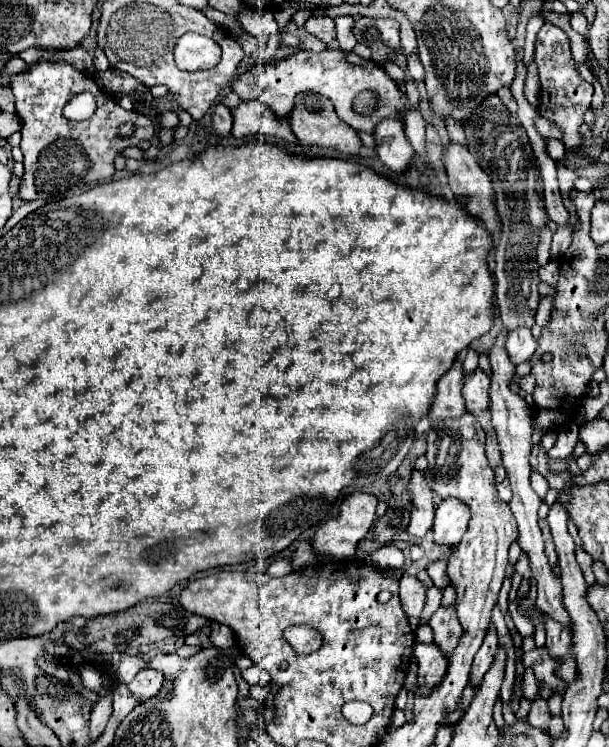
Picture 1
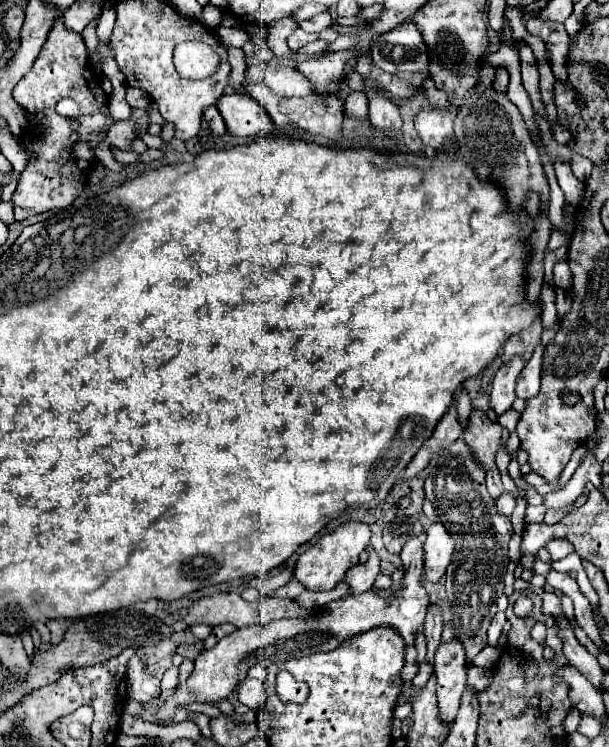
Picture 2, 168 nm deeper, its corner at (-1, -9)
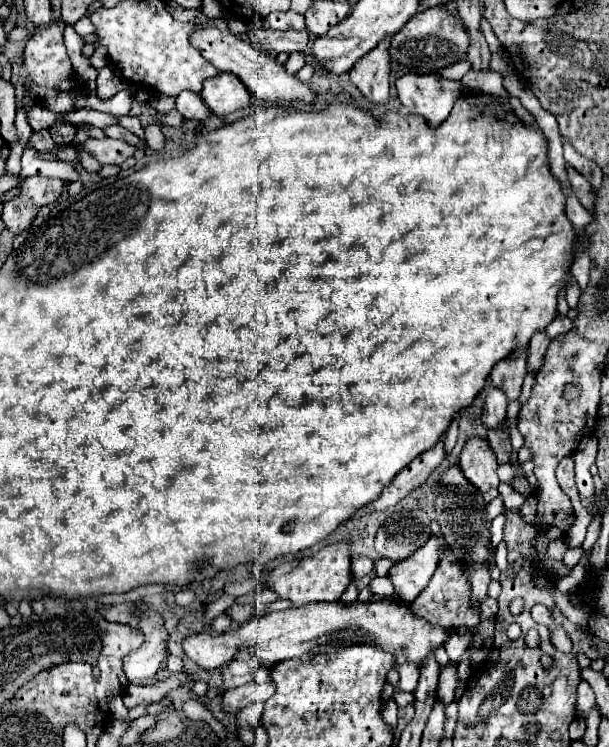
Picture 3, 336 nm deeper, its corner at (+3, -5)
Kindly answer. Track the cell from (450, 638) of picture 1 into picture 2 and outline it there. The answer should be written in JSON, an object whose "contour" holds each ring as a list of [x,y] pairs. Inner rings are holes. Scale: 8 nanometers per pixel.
{"contour":[[[458,639],[438,645],[434,655],[434,675],[438,681],[440,717],[448,725],[458,713],[460,697],[466,687],[466,653]]]}

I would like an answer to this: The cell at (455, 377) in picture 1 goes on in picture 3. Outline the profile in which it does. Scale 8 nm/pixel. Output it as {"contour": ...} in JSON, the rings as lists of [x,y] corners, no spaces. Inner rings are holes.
{"contour":[[[440,441],[436,447],[418,455],[410,465],[406,465],[406,469],[402,469],[402,473],[394,477],[394,481],[384,489],[384,493],[372,505],[366,507],[366,511],[372,513],[400,503],[410,491],[418,489],[428,481],[428,477],[442,463],[442,459],[444,459],[444,441]]]}

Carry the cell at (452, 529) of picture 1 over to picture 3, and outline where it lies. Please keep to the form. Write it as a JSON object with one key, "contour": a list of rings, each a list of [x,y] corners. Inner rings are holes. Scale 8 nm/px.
{"contour":[[[430,537],[430,541],[412,553],[406,561],[398,561],[386,577],[394,585],[394,599],[402,605],[410,605],[418,593],[428,585],[434,569],[438,565],[438,555],[442,549],[442,541],[438,537]]]}

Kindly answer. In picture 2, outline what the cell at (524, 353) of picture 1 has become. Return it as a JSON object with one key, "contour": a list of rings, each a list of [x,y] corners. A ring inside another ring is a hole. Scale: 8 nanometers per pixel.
{"contour":[[[512,357],[506,365],[502,365],[496,375],[494,375],[494,383],[492,383],[492,393],[490,393],[490,405],[494,407],[494,411],[500,415],[506,409],[512,407],[516,395],[514,395],[514,387],[516,387],[516,379],[522,373],[522,369],[526,367],[526,359],[524,357]]]}

